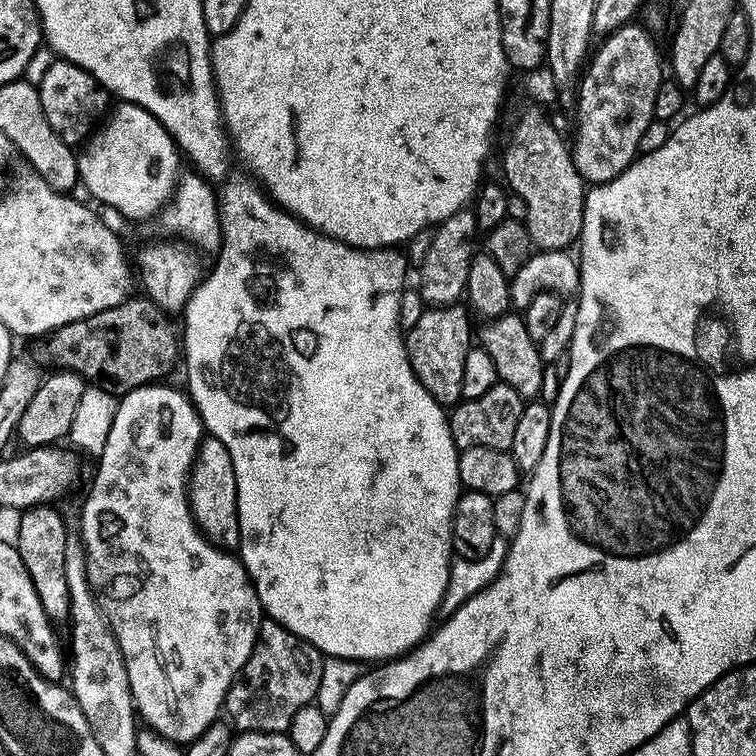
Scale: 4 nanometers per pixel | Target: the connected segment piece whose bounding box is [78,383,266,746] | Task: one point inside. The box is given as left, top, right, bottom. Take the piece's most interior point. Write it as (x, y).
(186, 615)

